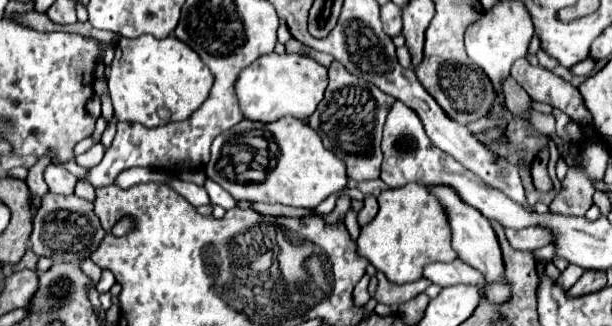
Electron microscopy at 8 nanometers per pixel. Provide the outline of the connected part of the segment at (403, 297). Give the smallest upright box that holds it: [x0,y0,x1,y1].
[375,272,431,304]

